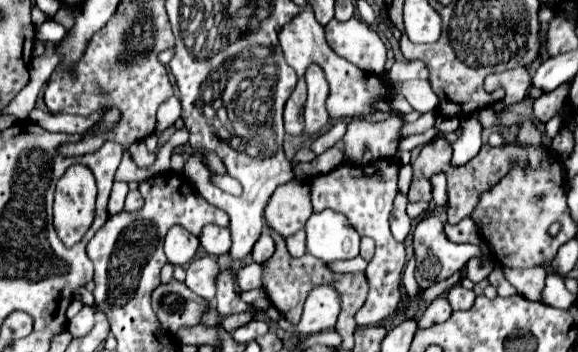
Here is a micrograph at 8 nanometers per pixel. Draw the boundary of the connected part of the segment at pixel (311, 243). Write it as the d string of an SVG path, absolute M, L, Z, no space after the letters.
M332 209L312 213L304 229L306 251L324 263L358 257L360 235L342 213Z

